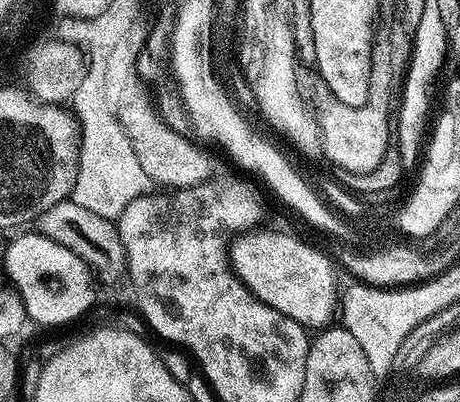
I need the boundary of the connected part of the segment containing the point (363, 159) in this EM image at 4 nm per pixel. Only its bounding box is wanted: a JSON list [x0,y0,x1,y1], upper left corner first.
[311,71,395,172]

